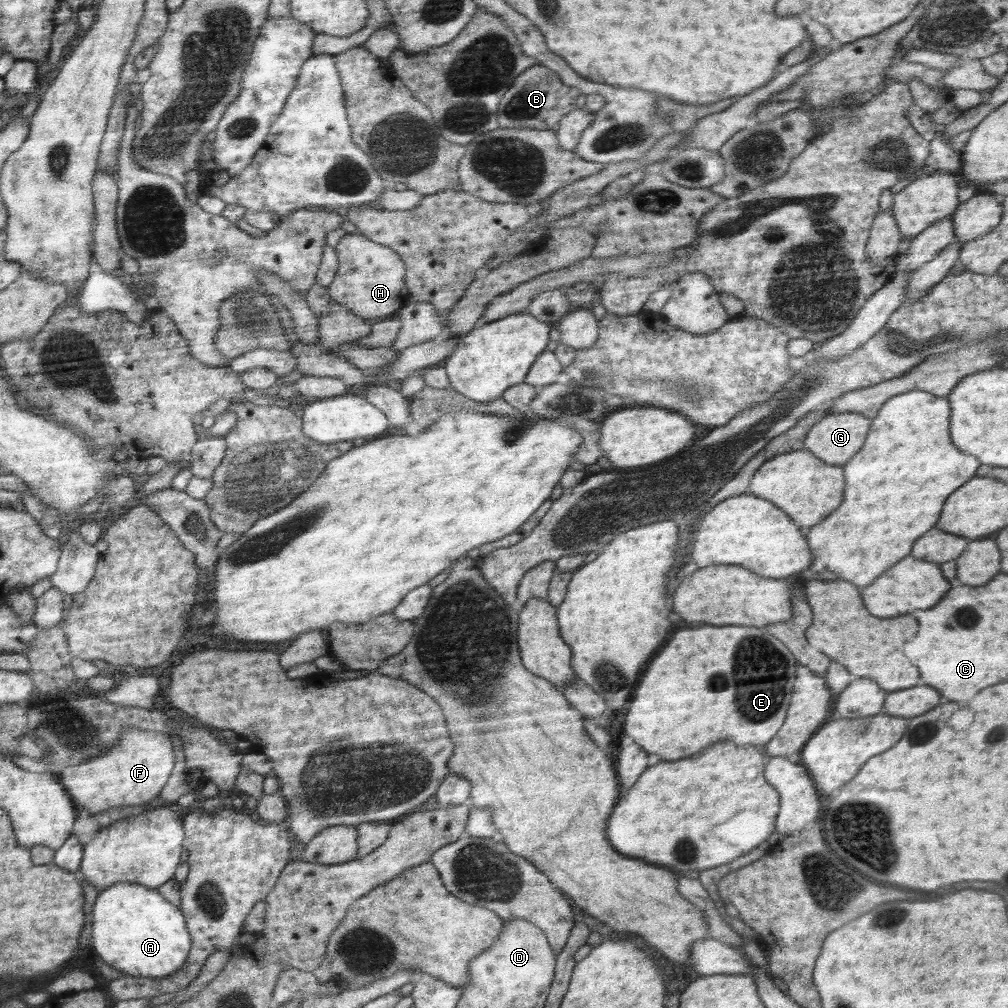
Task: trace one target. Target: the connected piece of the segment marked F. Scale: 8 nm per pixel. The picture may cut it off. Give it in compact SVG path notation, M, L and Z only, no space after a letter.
M129 728L117 744L103 754L57 771L57 775L71 792L76 808L86 808L91 814L120 806L144 805L144 802L154 801L172 774L172 752L172 742L166 732Z

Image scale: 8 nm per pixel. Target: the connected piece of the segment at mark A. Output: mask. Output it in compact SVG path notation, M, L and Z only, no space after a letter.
M119 883L100 891L92 905L91 925L92 952L126 975L168 977L190 957L191 934L186 918L156 889Z

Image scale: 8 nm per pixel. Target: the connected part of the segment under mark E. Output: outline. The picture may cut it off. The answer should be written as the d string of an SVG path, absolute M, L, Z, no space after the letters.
M700 626L700 628L686 628L672 634L672 640L662 648L662 652L652 660L646 674L640 680L640 688L636 688L636 696L632 698L624 722L624 732L630 736L636 744L642 746L650 754L658 754L662 760L680 760L688 758L696 752L702 752L704 748L720 742L720 740L734 740L740 746L754 744L767 745L774 735L780 730L786 720L792 691L795 687L795 672L798 670L798 662L788 647L775 636L772 636L766 627L752 628L752 626Z

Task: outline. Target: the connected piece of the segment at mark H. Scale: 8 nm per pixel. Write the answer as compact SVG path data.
M357 232L346 233L334 249L339 257L339 268L335 280L327 286L331 300L350 308L352 312L358 313L367 321L390 318L407 306L412 294L405 283L405 262L392 248L378 244L376 241L368 240L368 237Z

